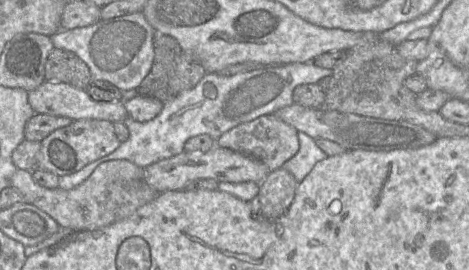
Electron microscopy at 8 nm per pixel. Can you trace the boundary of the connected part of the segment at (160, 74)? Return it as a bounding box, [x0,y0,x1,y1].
[136,30,182,103]

